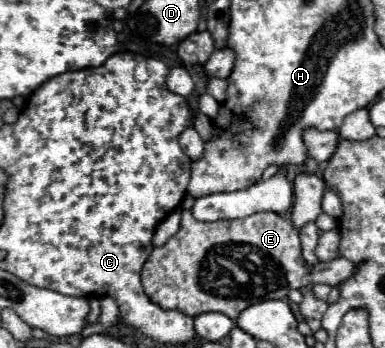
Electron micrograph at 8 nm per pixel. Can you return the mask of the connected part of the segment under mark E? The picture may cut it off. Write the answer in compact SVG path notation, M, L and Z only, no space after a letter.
M190 210L182 212L180 230L160 248L154 248L150 258L142 268L142 286L152 302L166 310L180 310L188 316L200 316L206 312L222 312L232 320L238 318L242 310L264 300L284 300L292 288L312 288L314 284L336 286L338 282L352 276L356 266L344 258L334 258L330 262L318 262L314 266L306 264L300 248L300 232L292 226L288 218L272 212L252 214L242 220L218 220L218 222L198 222L192 218Z

